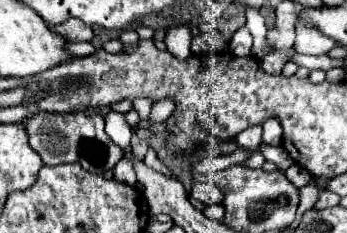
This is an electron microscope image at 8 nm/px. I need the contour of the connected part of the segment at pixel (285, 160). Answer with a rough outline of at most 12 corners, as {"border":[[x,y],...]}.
{"border":[[261,144],[259,152],[271,160],[279,172],[293,164],[283,148]]}

